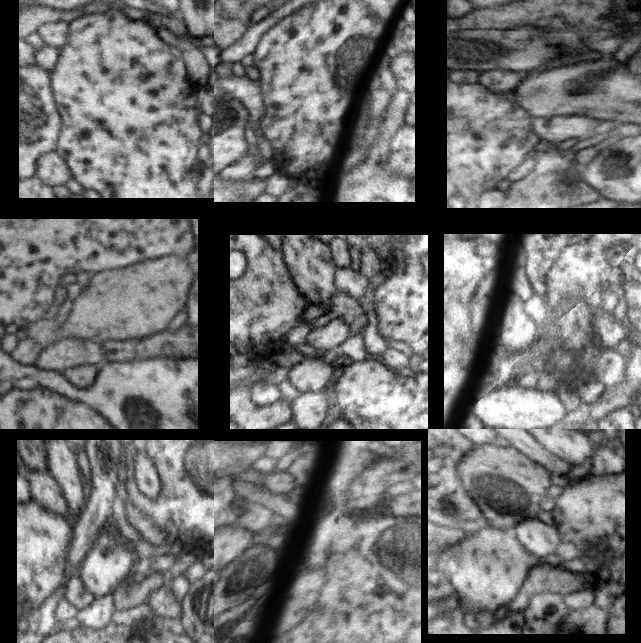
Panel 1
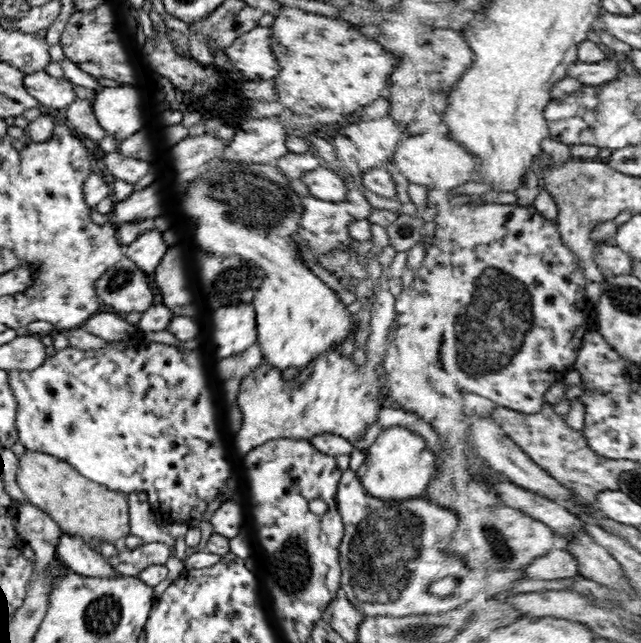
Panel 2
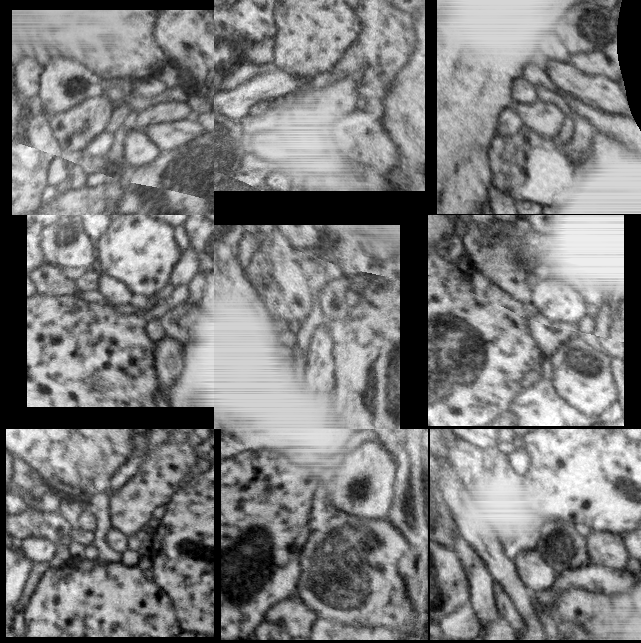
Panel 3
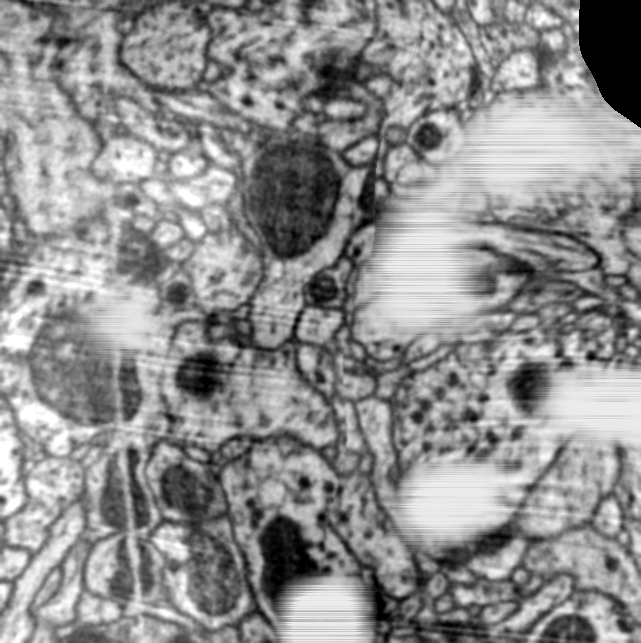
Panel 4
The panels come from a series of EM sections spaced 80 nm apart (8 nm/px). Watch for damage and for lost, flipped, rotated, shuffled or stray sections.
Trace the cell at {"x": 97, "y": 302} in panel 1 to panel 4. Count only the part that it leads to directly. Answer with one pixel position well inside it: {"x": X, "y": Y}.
{"x": 591, "y": 464}

